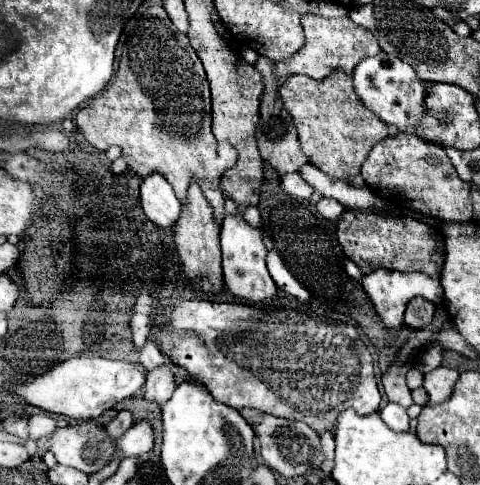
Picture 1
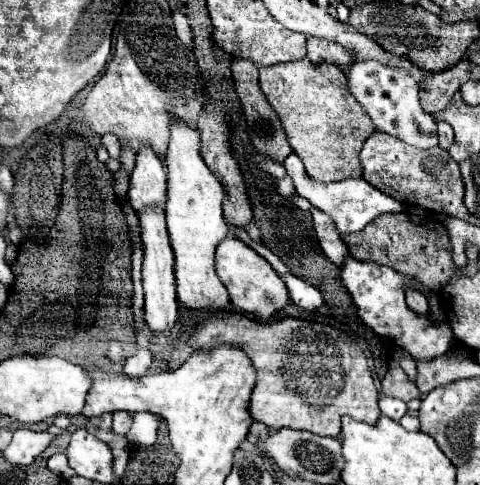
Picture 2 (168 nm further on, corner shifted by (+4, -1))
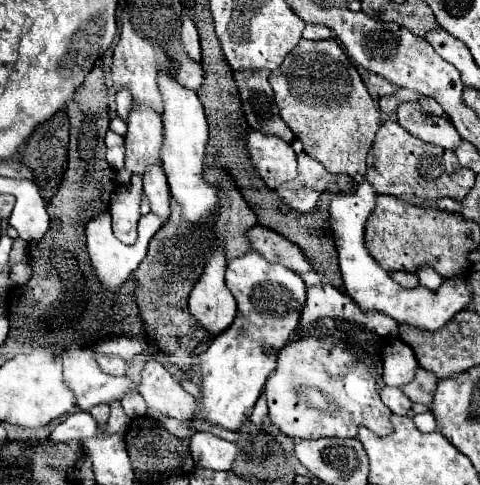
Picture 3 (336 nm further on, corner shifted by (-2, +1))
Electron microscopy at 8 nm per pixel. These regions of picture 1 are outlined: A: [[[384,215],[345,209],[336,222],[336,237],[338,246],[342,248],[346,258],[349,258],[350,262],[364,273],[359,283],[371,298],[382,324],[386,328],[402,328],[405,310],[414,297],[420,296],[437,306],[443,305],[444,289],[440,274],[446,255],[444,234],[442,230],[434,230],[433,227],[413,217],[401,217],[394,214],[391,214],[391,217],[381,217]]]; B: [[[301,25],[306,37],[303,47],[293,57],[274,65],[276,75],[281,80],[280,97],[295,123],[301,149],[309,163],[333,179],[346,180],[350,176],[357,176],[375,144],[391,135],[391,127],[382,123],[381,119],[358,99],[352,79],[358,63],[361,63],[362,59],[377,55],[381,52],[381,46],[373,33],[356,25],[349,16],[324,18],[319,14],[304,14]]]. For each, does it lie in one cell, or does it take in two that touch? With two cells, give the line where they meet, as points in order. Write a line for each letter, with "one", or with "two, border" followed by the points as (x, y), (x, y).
A: two, border (364, 275), (380, 267), (399, 271), (421, 270), (428, 275), (439, 278)
B: two, border (351, 74), (333, 71), (325, 78), (317, 80), (298, 73), (291, 74), (281, 81)

